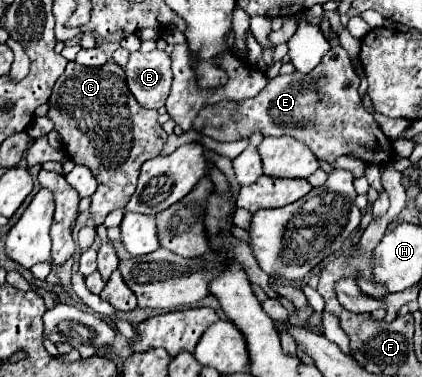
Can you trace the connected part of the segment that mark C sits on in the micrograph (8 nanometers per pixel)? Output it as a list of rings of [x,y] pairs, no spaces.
[[[112,61],[102,67],[68,63],[52,89],[48,105],[48,117],[62,135],[66,155],[76,165],[88,167],[98,181],[98,189],[90,201],[90,213],[96,225],[102,225],[110,211],[126,207],[136,191],[142,163],[156,157],[168,137],[158,123],[158,111],[144,109],[136,103],[126,87],[124,69]]]

